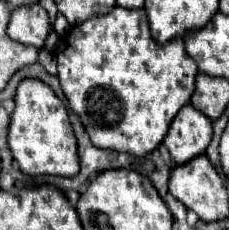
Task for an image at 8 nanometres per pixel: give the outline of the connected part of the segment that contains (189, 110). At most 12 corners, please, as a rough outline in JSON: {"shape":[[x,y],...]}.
{"shape":[[184,105],[162,145],[174,163],[202,155],[212,121]]}

